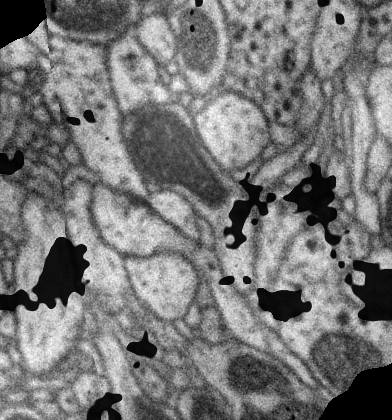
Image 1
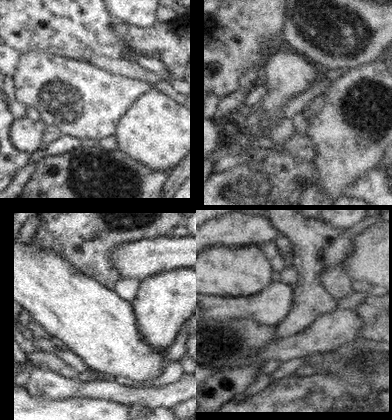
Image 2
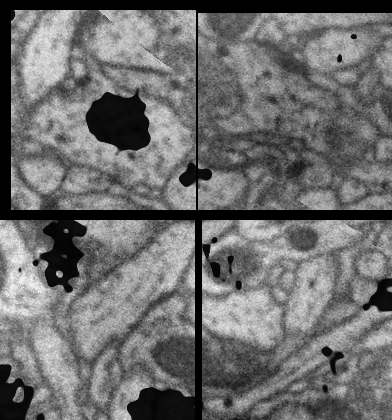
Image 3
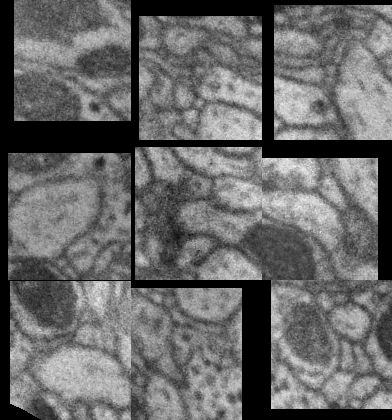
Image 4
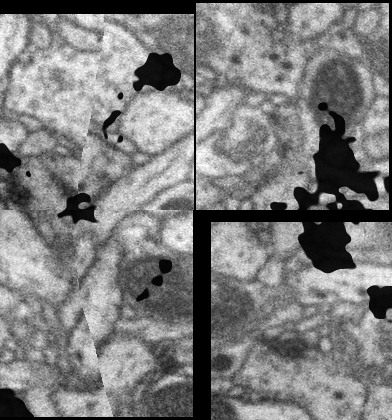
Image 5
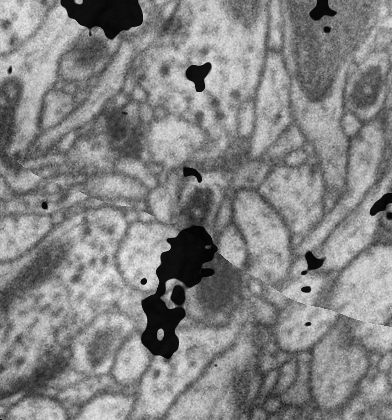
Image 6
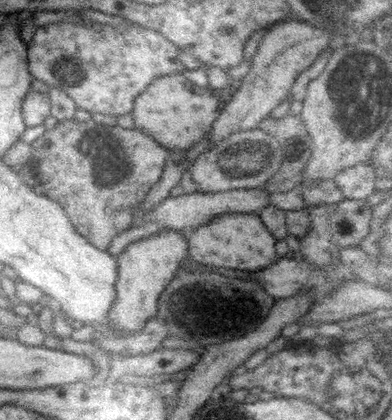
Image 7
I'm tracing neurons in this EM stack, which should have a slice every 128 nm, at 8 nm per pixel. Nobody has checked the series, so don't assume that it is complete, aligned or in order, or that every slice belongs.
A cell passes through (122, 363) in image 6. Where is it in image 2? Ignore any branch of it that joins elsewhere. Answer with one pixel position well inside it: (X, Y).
(27, 134)

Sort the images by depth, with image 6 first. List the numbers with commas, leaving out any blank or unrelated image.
6, 1, 4, 2, 7, 5, 3

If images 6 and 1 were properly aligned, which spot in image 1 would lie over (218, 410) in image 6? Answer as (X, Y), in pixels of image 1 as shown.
(71, 77)

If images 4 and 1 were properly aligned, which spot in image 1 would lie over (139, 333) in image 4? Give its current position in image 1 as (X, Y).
(315, 124)

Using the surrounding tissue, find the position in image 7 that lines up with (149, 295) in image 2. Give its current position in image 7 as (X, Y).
(135, 252)

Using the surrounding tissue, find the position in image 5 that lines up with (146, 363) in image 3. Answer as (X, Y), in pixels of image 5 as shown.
(109, 282)

